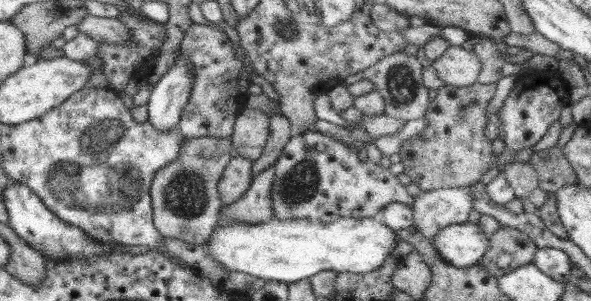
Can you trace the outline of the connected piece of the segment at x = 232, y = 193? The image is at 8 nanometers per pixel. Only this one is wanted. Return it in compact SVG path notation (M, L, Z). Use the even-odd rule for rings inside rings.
M242 156L232 157L218 184L218 194L224 206L236 202L253 182L253 161Z

